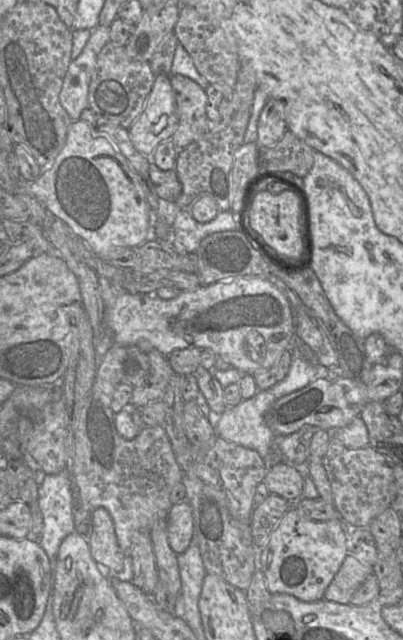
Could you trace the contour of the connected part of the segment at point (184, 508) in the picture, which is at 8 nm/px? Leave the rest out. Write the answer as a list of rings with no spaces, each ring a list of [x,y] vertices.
[[[187,501],[175,504],[168,514],[168,540],[176,554],[184,553],[194,534],[192,507]]]

